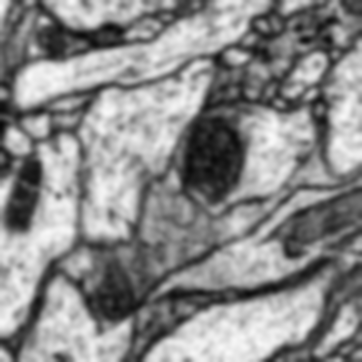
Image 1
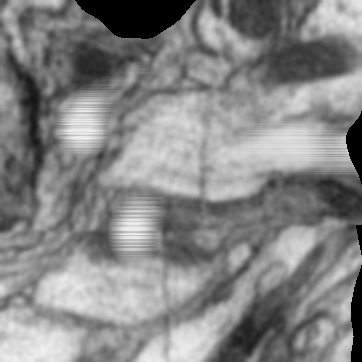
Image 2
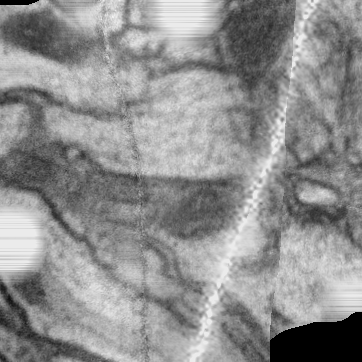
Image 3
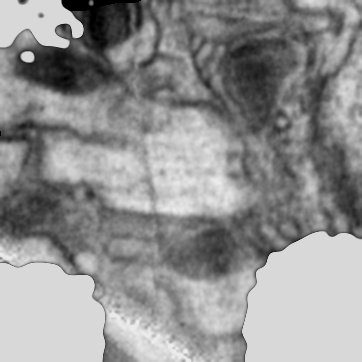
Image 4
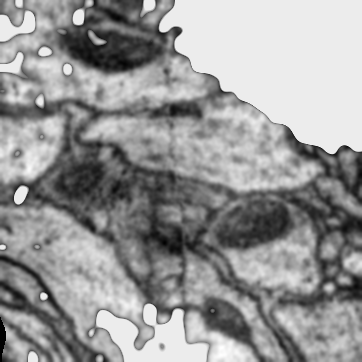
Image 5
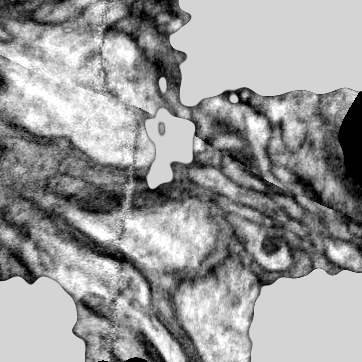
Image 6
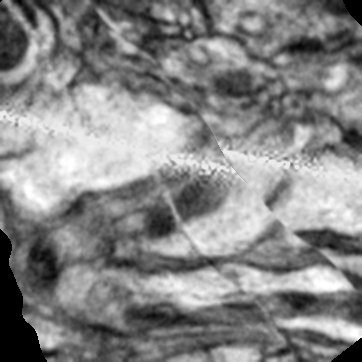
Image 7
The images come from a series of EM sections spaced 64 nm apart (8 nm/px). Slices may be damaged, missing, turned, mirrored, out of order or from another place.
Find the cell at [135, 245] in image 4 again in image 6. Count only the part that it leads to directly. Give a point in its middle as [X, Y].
[62, 185]

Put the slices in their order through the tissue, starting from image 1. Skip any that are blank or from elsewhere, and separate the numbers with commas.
1, 5, 3, 4, 2, 7, 6

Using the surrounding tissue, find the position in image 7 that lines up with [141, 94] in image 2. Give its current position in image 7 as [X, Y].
[126, 64]

